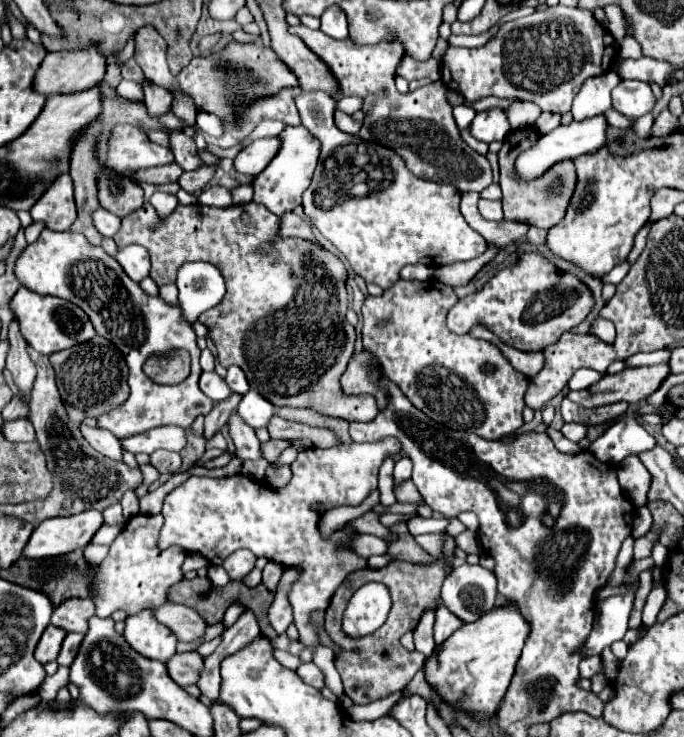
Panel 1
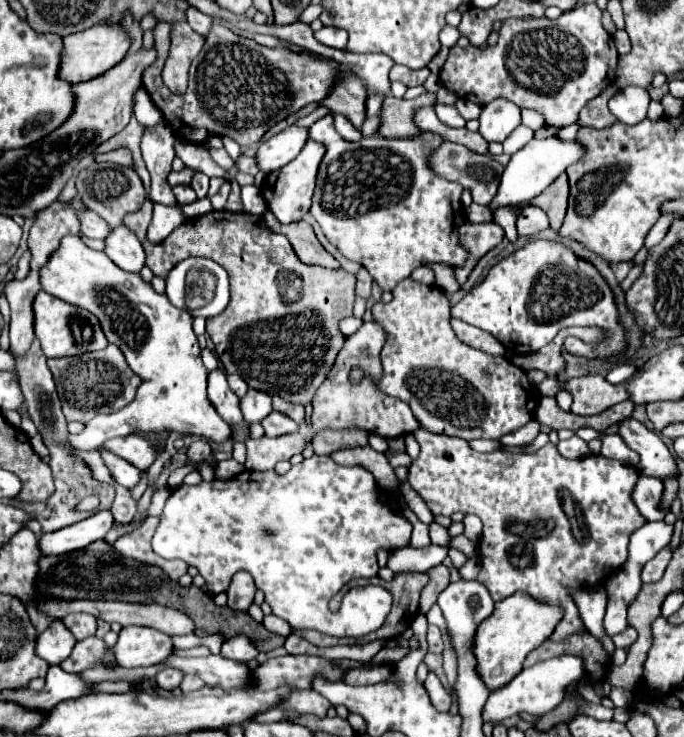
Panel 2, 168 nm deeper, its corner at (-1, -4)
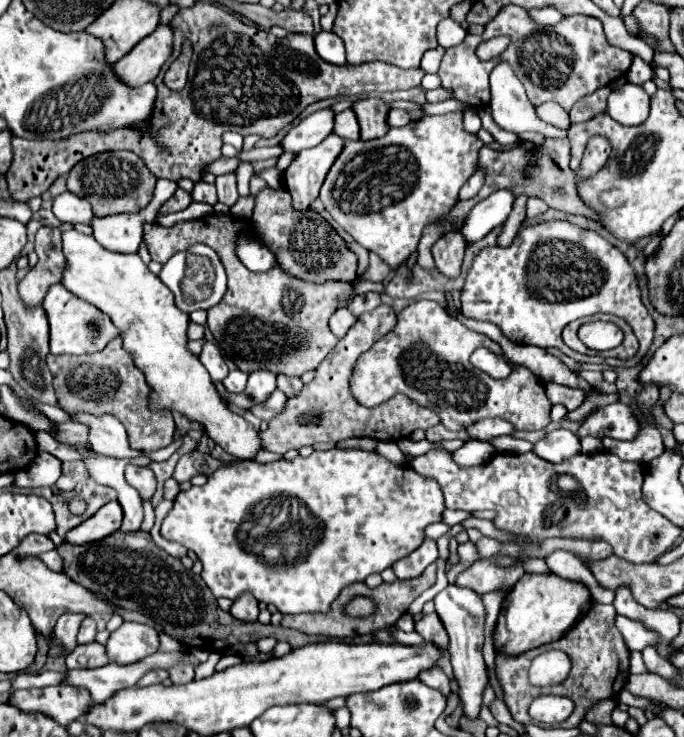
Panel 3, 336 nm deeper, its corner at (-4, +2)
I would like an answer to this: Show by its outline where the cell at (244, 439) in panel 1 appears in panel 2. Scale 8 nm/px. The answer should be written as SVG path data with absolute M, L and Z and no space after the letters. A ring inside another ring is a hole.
M219 369L209 373L207 379L207 397L209 401L215 405L217 413L235 429L237 425L243 425L243 413L239 407L239 397L231 391L231 387L227 385L227 375Z

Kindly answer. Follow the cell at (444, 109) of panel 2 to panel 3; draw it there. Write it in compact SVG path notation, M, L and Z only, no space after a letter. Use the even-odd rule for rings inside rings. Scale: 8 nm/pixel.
M460 111L424 117L406 127L392 127L384 139L346 141L340 159L336 159L320 189L320 201L338 225L362 247L378 253L388 265L400 267L416 251L424 225L434 223L458 201L460 187L478 167L478 151L482 145L484 143L476 135L464 131Z

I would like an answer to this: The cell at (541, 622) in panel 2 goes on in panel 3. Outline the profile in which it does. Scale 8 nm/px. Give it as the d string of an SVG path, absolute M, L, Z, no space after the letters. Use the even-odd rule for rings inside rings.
M524 573L524 577L510 589L502 605L494 631L494 647L496 651L508 651L508 655L518 655L532 647L552 643L560 639L566 631L570 631L574 623L590 611L590 603L592 595L588 587L580 581L562 579L554 573Z

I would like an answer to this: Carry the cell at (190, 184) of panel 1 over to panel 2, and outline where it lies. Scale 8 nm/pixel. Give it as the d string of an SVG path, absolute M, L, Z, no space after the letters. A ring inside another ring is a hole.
M177 185L177 187L173 187L173 193L175 193L175 197L177 197L177 201L181 205L197 201L197 195L195 195L195 191L193 191L191 185Z

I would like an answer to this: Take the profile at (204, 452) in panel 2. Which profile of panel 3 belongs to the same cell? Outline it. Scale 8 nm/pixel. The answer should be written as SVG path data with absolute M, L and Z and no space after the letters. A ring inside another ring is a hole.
M192 451L184 457L180 457L178 465L176 465L176 471L174 471L174 479L178 483L184 483L184 481L190 481L194 475L212 475L212 471L216 467L224 465L222 461L216 461L212 459L210 455L206 453L200 453L200 451Z

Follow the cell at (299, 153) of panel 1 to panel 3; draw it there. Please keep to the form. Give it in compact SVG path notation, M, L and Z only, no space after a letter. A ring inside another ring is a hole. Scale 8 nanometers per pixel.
M332 133L328 135L328 139L324 139L324 143L296 155L292 165L284 173L284 187L290 191L296 209L310 207L310 203L318 197L328 171L342 149L344 139Z

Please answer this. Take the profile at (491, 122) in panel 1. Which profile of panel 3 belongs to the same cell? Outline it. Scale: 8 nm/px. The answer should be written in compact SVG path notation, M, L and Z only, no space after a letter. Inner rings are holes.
M500 61L490 73L492 89L492 117L494 121L512 133L538 131L544 137L556 137L556 129L538 119L536 107L528 101L524 85L516 77L510 63Z

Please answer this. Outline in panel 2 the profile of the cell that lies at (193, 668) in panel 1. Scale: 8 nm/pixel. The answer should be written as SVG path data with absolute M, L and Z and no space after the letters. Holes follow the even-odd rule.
M163 669L163 671L159 671L157 675L155 675L155 683L161 687L161 689L165 689L165 691L171 691L171 689L177 689L179 685L181 685L181 681L183 681L183 677L185 677L185 673L181 671L181 669Z

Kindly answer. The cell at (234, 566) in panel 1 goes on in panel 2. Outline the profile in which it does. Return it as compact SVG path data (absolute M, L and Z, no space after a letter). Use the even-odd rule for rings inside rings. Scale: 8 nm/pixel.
M237 571L231 579L231 585L227 589L229 601L227 605L231 609L239 609L239 611L247 611L249 605L253 603L253 595L255 595L255 581L247 571Z

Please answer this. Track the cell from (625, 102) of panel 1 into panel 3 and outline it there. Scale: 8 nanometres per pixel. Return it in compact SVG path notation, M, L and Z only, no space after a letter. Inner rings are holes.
M626 83L608 97L608 115L620 125L640 125L650 111L650 97L640 85Z

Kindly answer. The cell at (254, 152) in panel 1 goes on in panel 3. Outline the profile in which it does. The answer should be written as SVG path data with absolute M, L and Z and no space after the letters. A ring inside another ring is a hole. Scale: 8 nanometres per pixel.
M322 109L322 111L312 113L310 117L302 119L284 137L284 141L282 141L284 149L292 151L292 153L300 153L302 149L316 147L334 131L334 117L336 117L336 113L332 109Z

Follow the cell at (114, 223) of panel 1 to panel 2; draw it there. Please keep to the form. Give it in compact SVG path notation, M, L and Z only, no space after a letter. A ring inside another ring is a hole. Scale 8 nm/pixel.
M77 211L77 215L81 221L81 235L91 239L107 239L107 235L111 233L111 225L105 219L101 219L97 213Z

